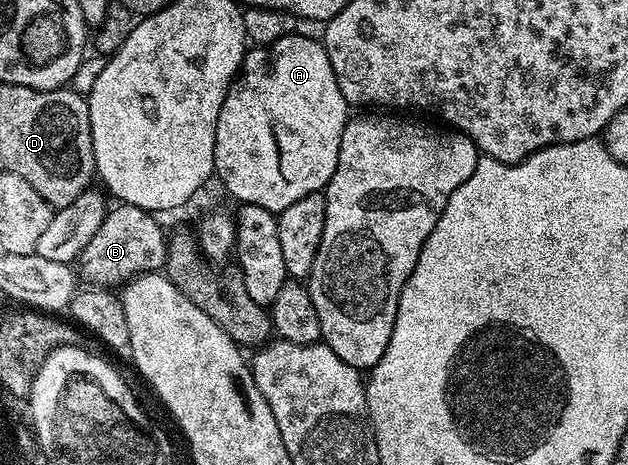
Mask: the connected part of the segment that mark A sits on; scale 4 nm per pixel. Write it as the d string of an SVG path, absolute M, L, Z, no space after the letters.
M297 31L278 39L269 45L252 47L245 52L244 61L240 64L240 72L232 81L226 99L222 103L222 111L218 115L218 127L214 139L214 170L215 176L220 176L222 184L228 188L232 197L237 197L240 205L262 207L266 211L279 215L290 203L298 203L298 199L306 199L306 195L319 193L327 186L328 180L334 175L338 167L338 151L342 147L342 131L350 120L350 106L338 87L338 79L334 75L334 67L330 67L330 59L324 50L323 40L303 37L303 32Z

